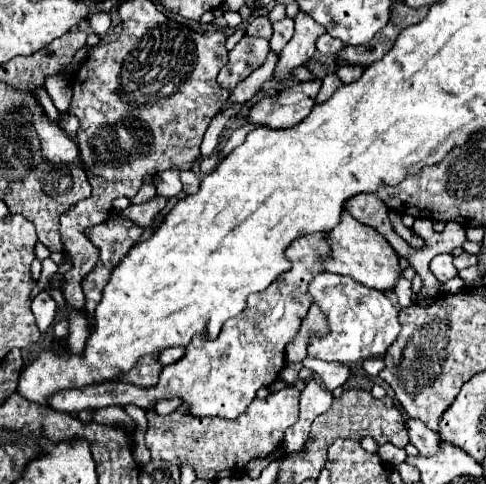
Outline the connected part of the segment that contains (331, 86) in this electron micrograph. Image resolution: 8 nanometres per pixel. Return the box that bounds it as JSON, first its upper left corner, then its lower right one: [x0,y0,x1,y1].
[317,73,343,103]

